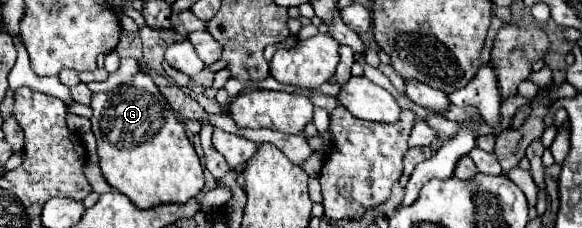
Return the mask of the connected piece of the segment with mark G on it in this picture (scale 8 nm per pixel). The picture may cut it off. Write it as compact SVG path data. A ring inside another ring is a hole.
M139 72L131 82L121 84L111 92L95 94L91 100L91 108L93 108L91 124L93 134L97 138L97 154L103 178L121 194L125 194L135 206L145 210L161 204L185 204L201 192L205 180L195 148L189 142L183 124L175 118L173 108L159 94L157 86L147 74Z

